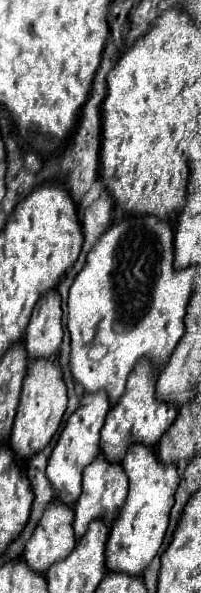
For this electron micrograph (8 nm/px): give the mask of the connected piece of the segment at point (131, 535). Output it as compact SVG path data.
M131 448L121 464L129 478L129 496L121 508L117 520L109 528L109 538L105 546L105 566L111 572L127 572L141 576L149 562L155 558L163 536L169 526L169 512L173 508L173 496L179 486L179 474L175 466L165 466L155 460L153 448Z

